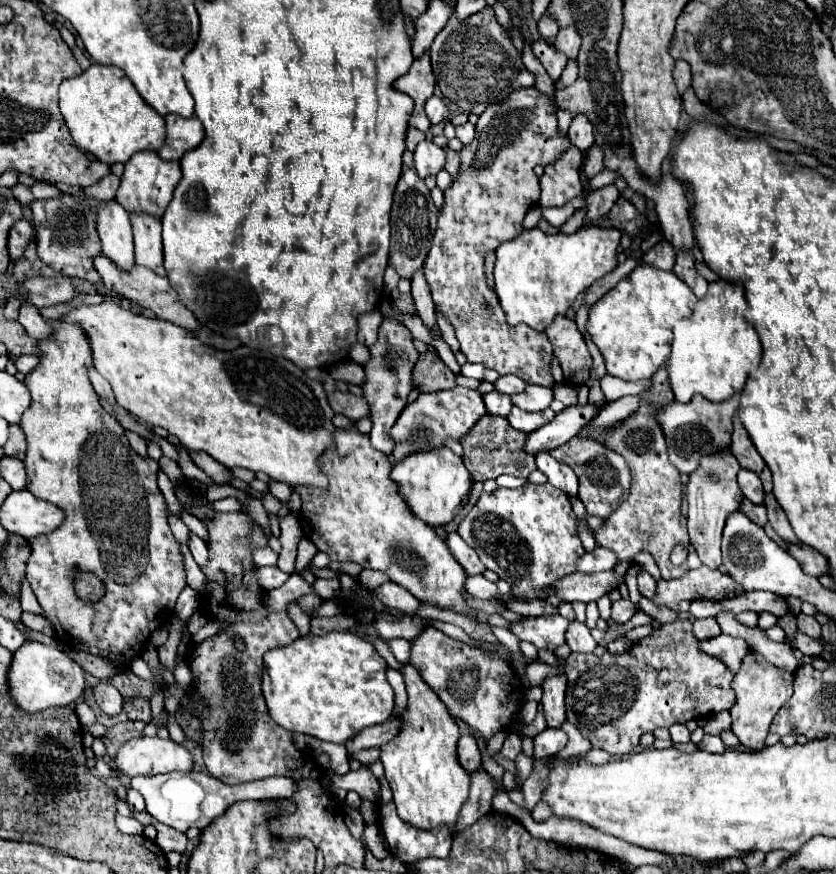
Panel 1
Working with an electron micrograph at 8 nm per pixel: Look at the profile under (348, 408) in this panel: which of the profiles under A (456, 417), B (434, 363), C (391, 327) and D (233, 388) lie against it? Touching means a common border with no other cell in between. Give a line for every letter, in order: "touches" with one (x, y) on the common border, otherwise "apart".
A: apart
B: apart
C: touches (368, 405)
D: touches (330, 404)

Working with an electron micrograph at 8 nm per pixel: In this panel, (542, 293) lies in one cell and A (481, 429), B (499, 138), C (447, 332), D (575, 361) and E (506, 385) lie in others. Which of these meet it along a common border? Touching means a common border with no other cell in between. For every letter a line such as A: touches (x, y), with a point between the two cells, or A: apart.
A: apart
B: touches (505, 316)
C: apart
D: touches (554, 319)
E: apart

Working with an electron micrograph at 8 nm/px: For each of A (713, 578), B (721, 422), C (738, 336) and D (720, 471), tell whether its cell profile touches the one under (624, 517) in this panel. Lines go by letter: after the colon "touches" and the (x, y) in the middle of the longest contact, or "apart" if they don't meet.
A: touches (675, 577)
B: touches (665, 437)
C: touches (670, 382)
D: touches (687, 529)

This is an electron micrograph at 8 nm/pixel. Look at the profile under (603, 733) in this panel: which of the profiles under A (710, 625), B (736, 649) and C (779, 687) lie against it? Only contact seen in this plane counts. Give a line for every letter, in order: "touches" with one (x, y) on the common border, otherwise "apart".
A: touches (692, 633)
B: touches (715, 657)
C: touches (734, 692)

